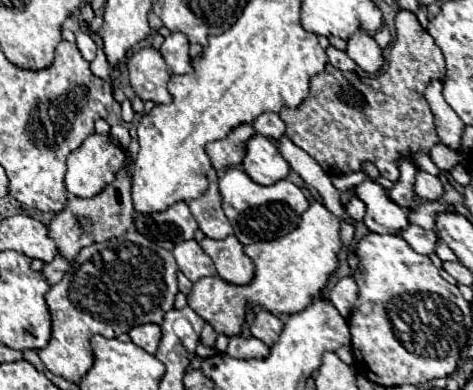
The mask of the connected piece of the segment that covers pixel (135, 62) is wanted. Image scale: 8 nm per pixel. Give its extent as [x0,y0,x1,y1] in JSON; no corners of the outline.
[127,49,171,103]

